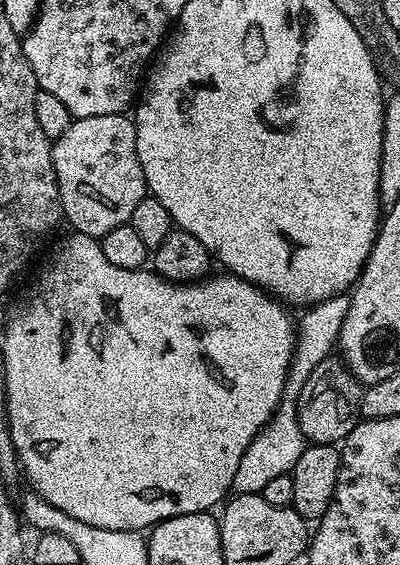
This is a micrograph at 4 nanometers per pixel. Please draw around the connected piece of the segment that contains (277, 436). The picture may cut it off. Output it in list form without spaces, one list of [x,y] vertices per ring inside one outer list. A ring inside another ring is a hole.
[[[337,294],[316,305],[308,307],[299,318],[295,330],[293,362],[289,366],[289,378],[285,381],[285,391],[281,403],[269,419],[269,425],[263,427],[251,440],[247,452],[243,452],[243,460],[239,460],[239,470],[235,472],[232,489],[239,494],[260,494],[263,484],[269,483],[275,476],[292,474],[299,456],[303,456],[307,445],[297,420],[297,397],[303,392],[303,384],[307,384],[307,376],[319,368],[325,358],[334,353],[337,341],[343,328],[343,320],[347,320],[349,294]]]

